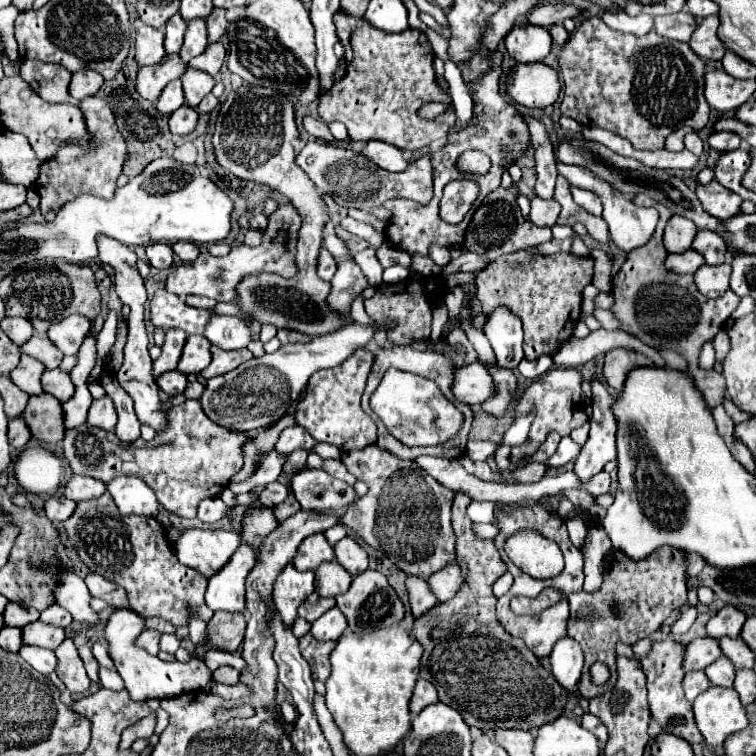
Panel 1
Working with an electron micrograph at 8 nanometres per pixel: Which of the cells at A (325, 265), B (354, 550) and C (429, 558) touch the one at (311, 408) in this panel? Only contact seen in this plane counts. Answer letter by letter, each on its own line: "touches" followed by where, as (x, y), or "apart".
A: apart
B: apart
C: touches (358, 449)

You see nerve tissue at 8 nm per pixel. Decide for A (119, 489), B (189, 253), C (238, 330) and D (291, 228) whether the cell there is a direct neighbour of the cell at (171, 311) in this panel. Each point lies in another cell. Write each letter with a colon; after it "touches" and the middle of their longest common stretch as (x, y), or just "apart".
A: apart
B: apart
C: touches (208, 323)
D: touches (172, 292)

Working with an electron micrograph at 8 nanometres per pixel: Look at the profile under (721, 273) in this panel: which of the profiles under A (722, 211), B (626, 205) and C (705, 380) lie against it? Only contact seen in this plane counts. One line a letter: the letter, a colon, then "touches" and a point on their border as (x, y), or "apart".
A: apart
B: apart
C: touches (705, 295)

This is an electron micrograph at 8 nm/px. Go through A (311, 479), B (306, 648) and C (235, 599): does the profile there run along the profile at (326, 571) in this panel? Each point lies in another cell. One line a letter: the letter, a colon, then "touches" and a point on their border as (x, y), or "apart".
A: apart
B: apart
C: apart

